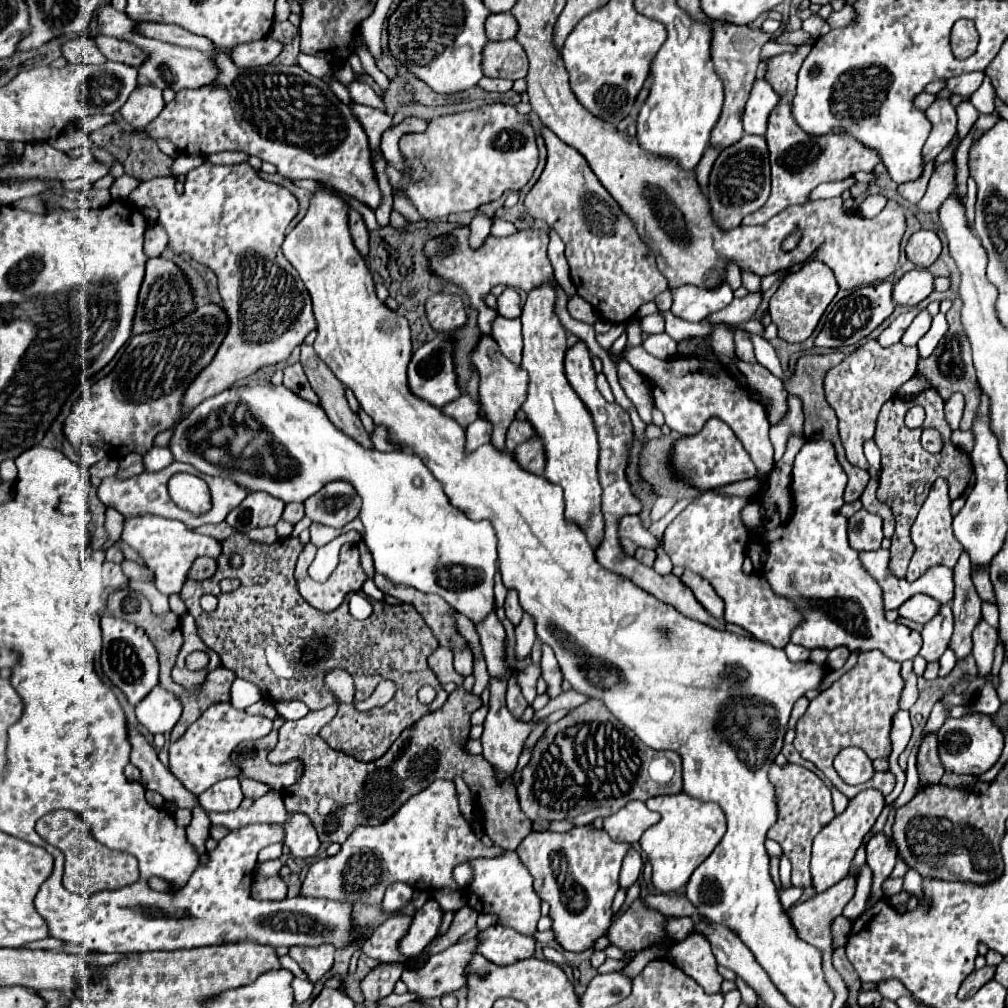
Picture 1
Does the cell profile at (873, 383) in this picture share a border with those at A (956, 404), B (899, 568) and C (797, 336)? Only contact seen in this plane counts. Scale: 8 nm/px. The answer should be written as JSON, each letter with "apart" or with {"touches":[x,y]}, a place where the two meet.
{"A":"apart","B":{"touches":[879,413]},"C":"apart"}

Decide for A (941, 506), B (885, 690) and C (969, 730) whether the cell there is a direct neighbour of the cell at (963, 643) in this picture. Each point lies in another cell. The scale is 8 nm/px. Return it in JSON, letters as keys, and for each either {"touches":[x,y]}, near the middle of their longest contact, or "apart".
{"A":{"touches":[957,559]},"B":"apart","C":"apart"}

